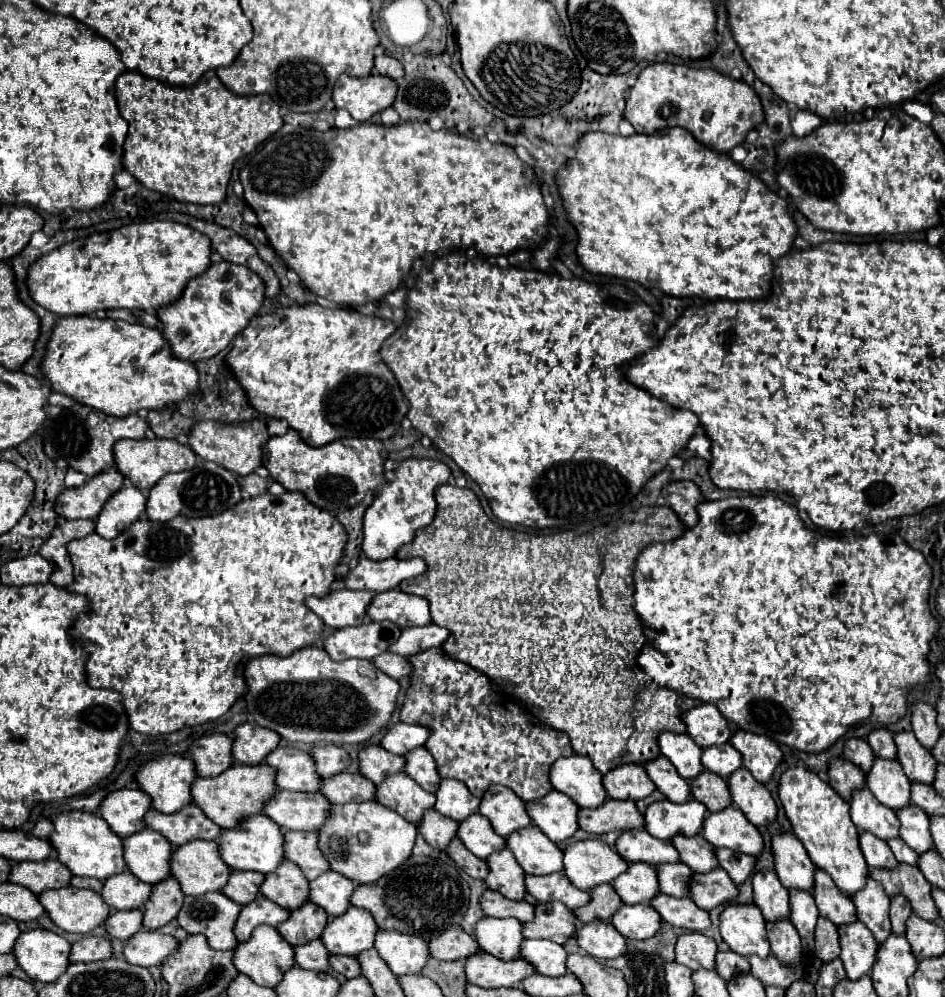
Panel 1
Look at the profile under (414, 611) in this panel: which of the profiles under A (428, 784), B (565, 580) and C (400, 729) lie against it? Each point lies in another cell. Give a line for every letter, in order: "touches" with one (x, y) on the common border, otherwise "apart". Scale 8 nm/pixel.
A: apart
B: touches (420, 597)
C: apart

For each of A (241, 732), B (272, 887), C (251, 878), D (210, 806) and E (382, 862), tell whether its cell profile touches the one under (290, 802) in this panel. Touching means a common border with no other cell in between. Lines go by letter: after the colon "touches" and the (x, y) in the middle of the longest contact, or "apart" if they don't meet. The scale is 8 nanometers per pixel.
A: apart
B: apart
C: apart
D: touches (268, 799)
E: touches (325, 819)

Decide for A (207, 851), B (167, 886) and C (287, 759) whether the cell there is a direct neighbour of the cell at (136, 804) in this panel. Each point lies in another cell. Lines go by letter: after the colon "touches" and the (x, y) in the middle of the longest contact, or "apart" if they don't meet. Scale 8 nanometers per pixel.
A: apart
B: apart
C: apart

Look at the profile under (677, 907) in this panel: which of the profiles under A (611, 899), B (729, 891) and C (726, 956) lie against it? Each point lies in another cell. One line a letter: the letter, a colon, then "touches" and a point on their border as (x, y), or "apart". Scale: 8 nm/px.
A: apart
B: touches (696, 904)
C: apart

